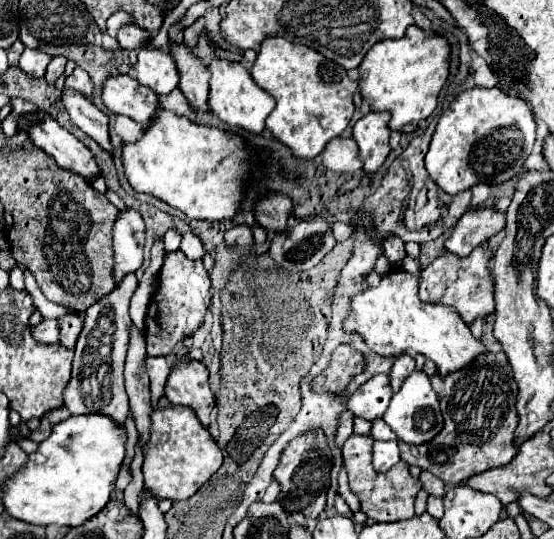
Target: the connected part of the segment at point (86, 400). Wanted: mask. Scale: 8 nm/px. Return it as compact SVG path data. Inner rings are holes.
M131 272L129 276L123 276L123 280L109 292L109 296L103 296L103 300L97 300L95 306L83 312L83 332L79 334L75 346L71 380L63 390L65 408L75 416L99 412L111 416L119 424L123 424L127 418L129 400L123 384L123 368L125 368L129 332L133 324L129 316L129 300L135 288L137 288L137 276Z

